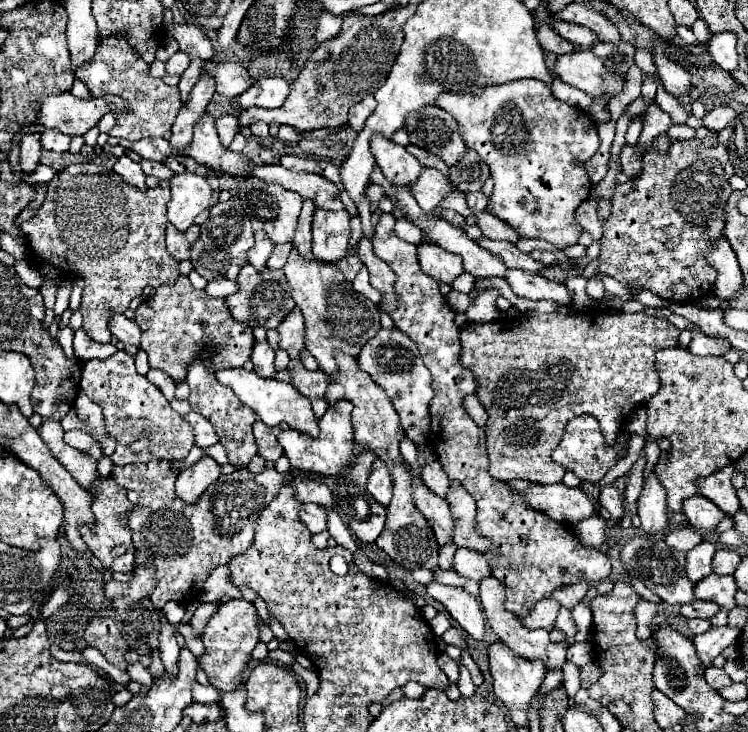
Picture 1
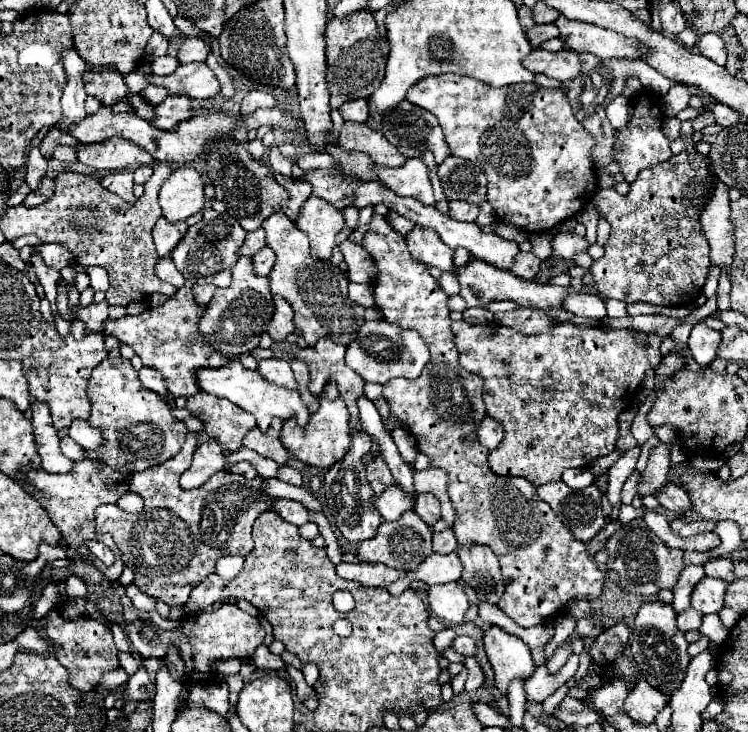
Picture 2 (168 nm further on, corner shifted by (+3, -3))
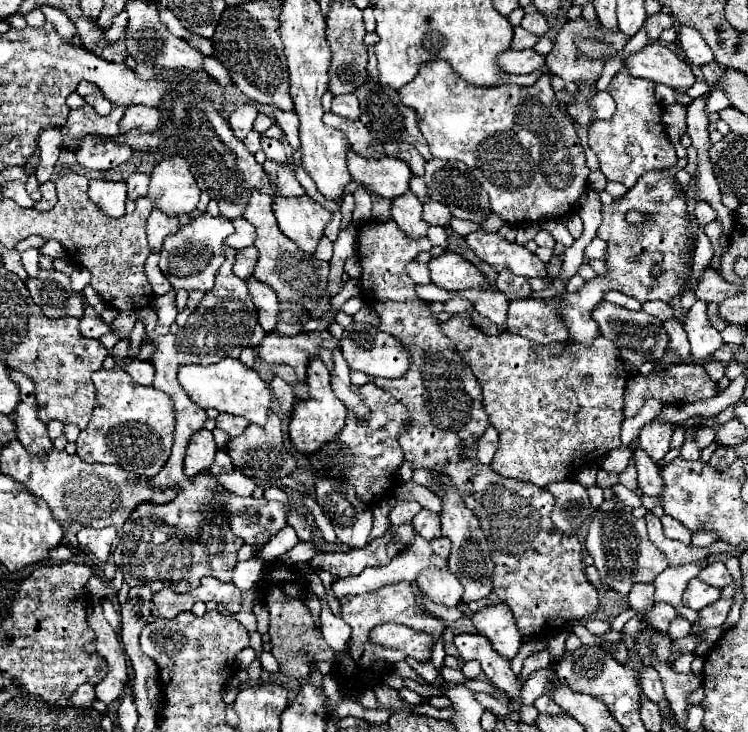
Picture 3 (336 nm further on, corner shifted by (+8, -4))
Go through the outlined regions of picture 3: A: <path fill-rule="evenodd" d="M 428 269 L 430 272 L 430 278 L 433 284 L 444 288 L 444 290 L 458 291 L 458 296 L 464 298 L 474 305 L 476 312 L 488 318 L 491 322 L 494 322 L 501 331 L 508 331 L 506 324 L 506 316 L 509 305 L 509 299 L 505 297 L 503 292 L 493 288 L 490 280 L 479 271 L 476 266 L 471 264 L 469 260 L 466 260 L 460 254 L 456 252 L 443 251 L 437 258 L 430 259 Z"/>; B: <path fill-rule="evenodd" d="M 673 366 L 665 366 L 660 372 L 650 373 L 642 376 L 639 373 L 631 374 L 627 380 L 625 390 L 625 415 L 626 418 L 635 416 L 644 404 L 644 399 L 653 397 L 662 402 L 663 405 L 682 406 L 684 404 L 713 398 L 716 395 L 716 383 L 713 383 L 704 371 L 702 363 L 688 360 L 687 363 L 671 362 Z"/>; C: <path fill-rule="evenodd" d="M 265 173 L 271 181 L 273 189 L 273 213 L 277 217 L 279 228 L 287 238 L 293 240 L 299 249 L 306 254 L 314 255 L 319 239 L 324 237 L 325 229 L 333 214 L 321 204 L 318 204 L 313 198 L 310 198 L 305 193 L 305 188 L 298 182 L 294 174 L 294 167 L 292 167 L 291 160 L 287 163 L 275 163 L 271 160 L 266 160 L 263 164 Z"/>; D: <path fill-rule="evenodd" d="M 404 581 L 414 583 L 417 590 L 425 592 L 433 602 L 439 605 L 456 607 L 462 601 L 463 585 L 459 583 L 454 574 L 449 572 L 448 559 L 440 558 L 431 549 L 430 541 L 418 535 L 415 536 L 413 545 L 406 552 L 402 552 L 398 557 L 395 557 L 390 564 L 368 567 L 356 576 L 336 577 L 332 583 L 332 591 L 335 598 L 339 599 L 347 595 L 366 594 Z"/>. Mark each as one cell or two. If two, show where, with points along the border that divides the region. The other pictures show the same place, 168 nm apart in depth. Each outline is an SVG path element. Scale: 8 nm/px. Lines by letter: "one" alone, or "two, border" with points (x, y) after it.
A: two, border (492, 288), (482, 290), (471, 288), (458, 291)
B: one
C: two, border (305, 194), (289, 197), (273, 199)
D: two, border (447, 569), (426, 568), (418, 575), (415, 583)

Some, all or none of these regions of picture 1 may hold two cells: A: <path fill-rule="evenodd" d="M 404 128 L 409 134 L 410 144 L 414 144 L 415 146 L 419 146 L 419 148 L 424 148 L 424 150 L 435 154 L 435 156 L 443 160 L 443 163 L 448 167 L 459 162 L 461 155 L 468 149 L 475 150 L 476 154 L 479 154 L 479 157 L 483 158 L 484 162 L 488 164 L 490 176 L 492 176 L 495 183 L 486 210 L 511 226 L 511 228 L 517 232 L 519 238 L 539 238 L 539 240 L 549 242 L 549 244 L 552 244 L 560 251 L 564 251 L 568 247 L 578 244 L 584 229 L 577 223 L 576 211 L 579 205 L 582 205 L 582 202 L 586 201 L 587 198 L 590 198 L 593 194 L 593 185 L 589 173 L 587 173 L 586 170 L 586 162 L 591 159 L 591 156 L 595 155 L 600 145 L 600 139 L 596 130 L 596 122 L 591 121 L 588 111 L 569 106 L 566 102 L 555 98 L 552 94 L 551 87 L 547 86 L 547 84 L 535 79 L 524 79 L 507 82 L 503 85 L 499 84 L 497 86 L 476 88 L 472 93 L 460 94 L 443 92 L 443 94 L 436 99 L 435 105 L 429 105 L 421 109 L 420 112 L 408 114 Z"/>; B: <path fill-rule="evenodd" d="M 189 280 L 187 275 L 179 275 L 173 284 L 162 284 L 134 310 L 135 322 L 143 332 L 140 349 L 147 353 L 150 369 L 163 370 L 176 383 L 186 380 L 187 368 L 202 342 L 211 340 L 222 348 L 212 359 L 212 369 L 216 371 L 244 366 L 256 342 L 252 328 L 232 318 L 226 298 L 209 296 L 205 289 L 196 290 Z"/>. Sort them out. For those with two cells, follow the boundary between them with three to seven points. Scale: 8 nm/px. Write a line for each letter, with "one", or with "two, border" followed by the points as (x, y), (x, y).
A: two, border (435, 105), (444, 109), (458, 123), (457, 132), (468, 148)
B: one

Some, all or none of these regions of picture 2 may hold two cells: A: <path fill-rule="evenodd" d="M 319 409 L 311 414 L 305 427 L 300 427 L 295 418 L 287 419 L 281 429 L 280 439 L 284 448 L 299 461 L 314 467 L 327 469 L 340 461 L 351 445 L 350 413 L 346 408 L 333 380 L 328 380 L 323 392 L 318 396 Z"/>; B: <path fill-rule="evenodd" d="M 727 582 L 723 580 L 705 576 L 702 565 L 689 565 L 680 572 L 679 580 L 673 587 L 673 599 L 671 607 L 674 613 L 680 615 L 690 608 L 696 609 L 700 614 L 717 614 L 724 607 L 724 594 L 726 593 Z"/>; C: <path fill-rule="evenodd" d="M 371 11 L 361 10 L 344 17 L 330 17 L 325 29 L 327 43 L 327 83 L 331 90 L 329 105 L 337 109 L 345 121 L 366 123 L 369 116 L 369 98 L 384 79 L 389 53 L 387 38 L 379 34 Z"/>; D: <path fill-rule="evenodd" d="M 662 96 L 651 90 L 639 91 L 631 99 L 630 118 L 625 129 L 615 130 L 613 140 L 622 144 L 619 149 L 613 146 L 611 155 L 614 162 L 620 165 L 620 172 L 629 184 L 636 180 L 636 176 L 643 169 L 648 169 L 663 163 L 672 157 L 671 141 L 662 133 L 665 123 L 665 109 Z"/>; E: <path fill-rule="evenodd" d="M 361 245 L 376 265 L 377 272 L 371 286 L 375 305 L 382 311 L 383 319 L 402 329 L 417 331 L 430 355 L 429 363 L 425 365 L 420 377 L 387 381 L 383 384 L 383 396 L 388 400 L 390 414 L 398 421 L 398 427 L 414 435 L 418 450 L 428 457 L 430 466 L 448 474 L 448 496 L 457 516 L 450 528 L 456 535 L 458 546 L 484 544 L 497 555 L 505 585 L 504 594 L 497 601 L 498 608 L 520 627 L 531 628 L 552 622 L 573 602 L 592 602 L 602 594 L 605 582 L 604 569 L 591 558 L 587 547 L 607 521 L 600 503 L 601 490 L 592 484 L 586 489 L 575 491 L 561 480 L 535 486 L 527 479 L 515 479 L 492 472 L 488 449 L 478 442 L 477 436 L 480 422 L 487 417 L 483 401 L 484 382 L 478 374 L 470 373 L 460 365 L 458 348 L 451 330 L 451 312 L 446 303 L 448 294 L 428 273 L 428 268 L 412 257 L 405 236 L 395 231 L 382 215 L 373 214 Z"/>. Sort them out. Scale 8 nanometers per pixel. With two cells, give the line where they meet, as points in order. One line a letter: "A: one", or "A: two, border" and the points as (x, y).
A: one
B: two, border (704, 575), (695, 584), (690, 593), (691, 607)
C: two, border (367, 99), (365, 97), (349, 99), (337, 109)
D: one
E: two, border (537, 486), (536, 494), (549, 506), (571, 534), (577, 540), (582, 540), (586, 544)

